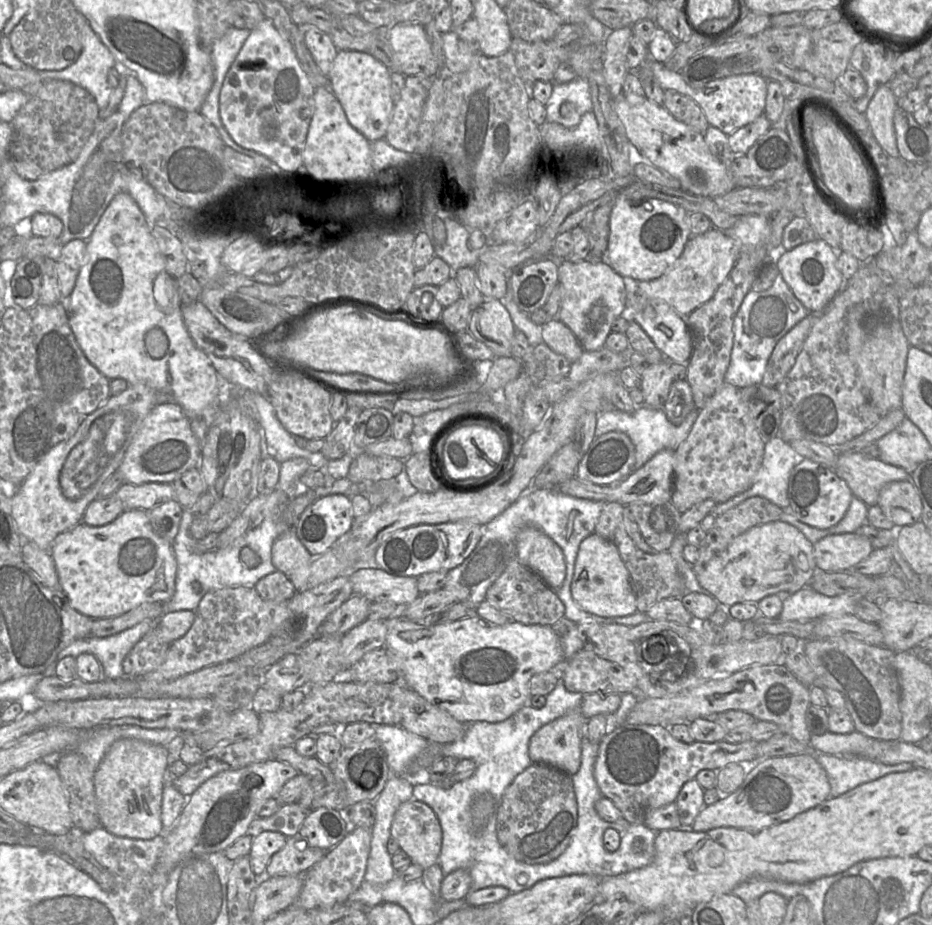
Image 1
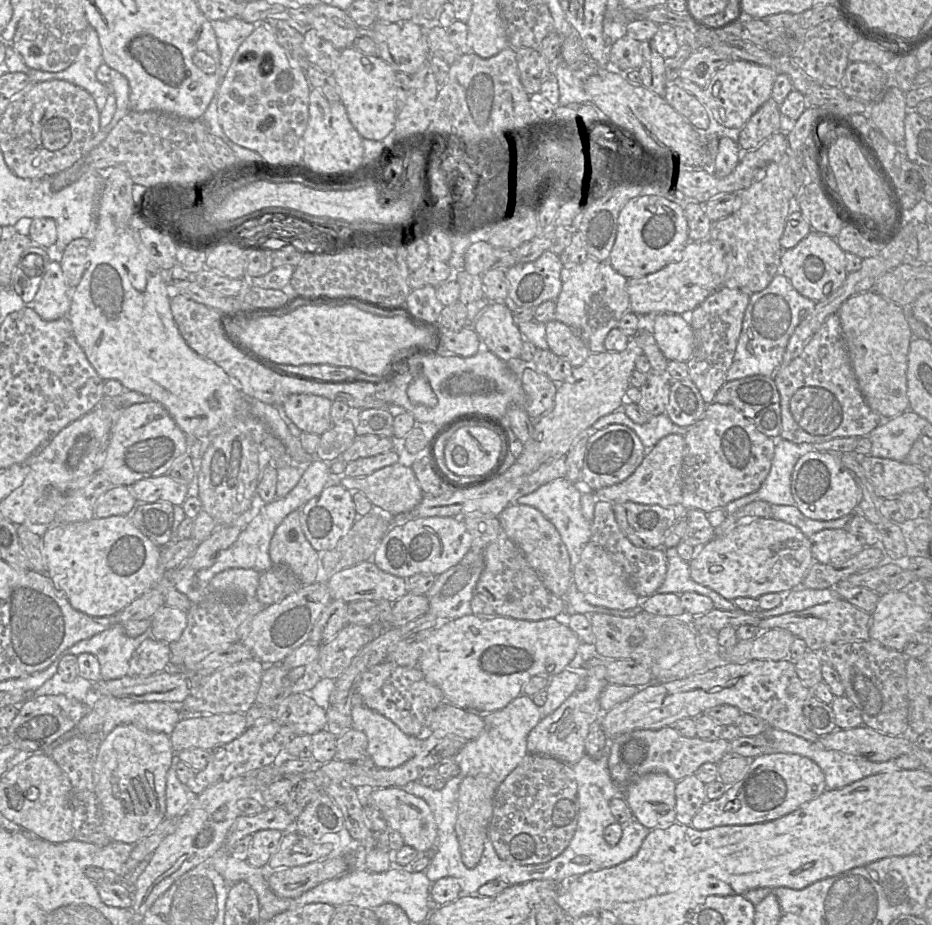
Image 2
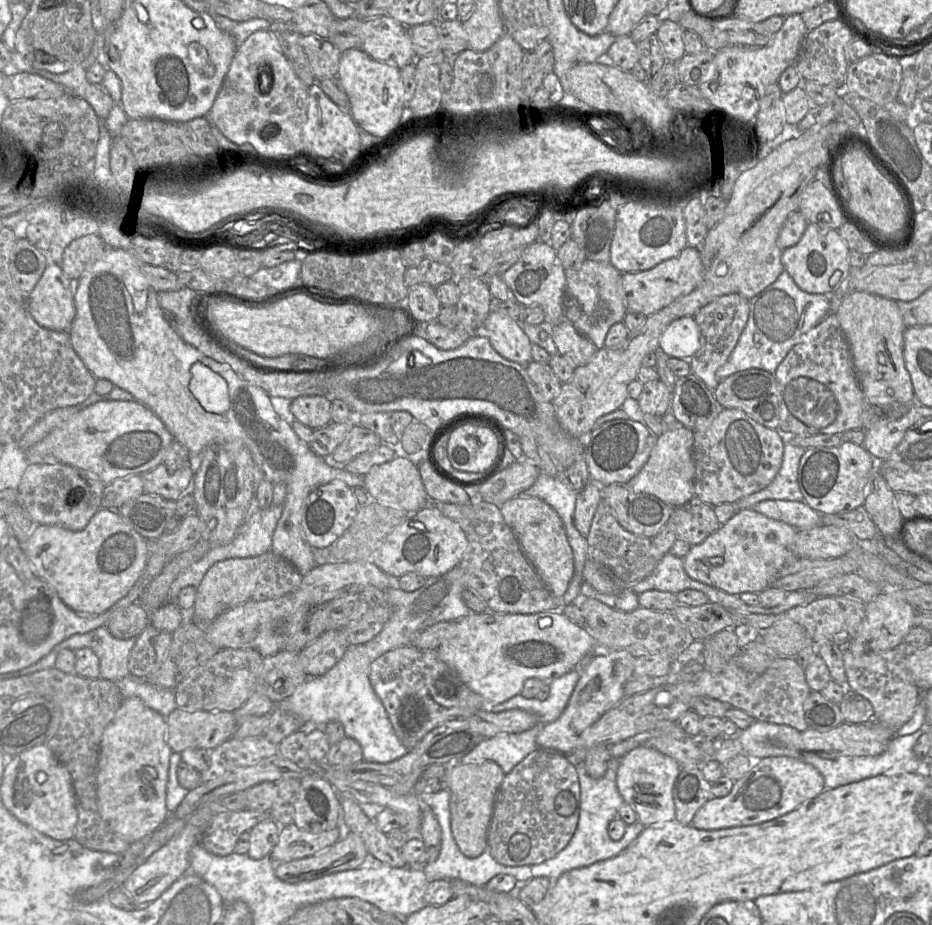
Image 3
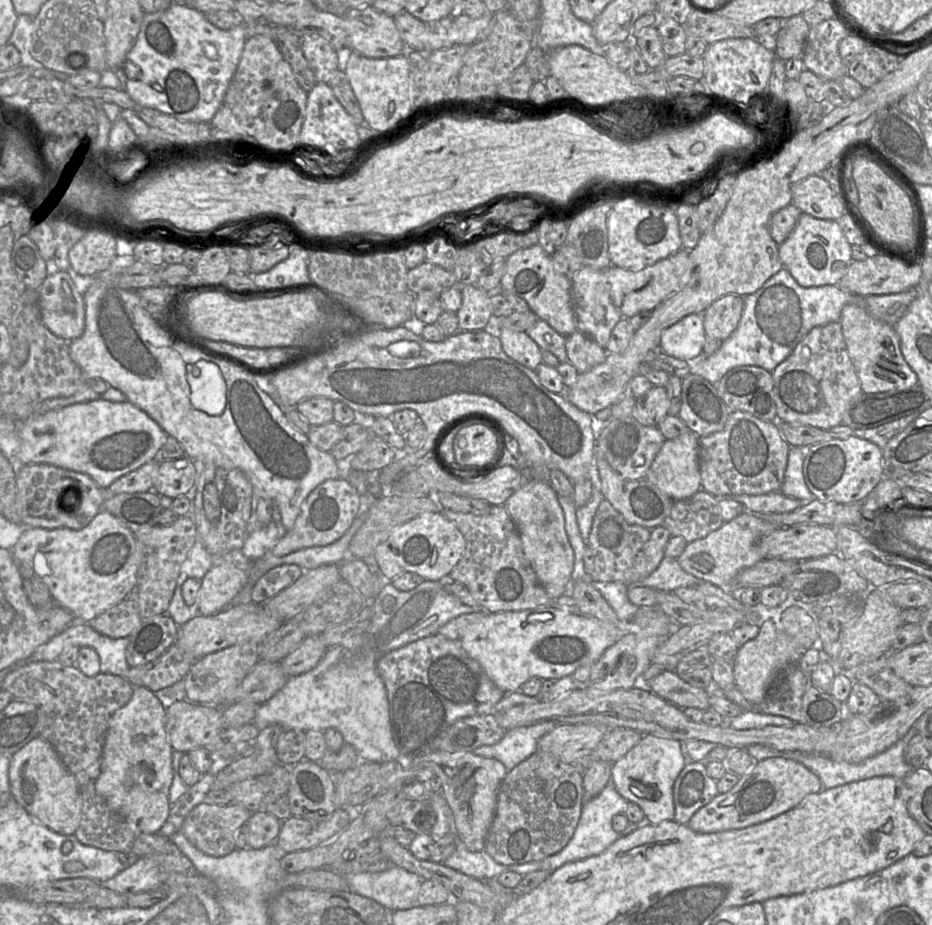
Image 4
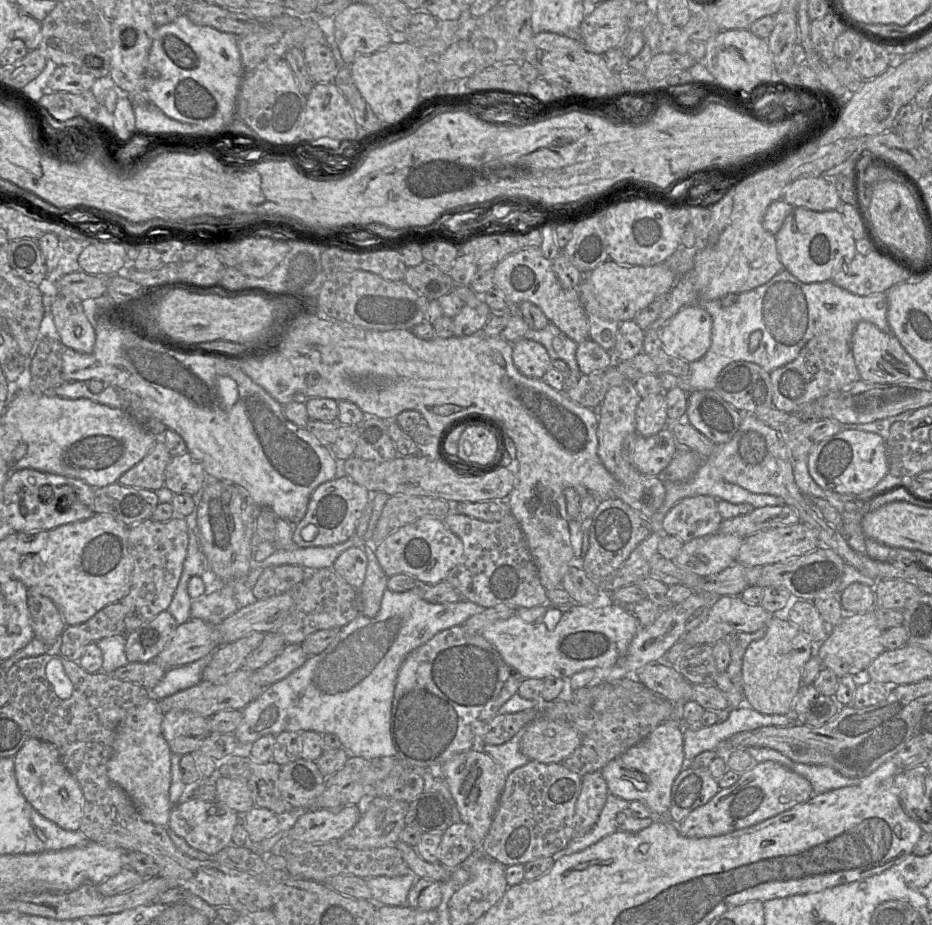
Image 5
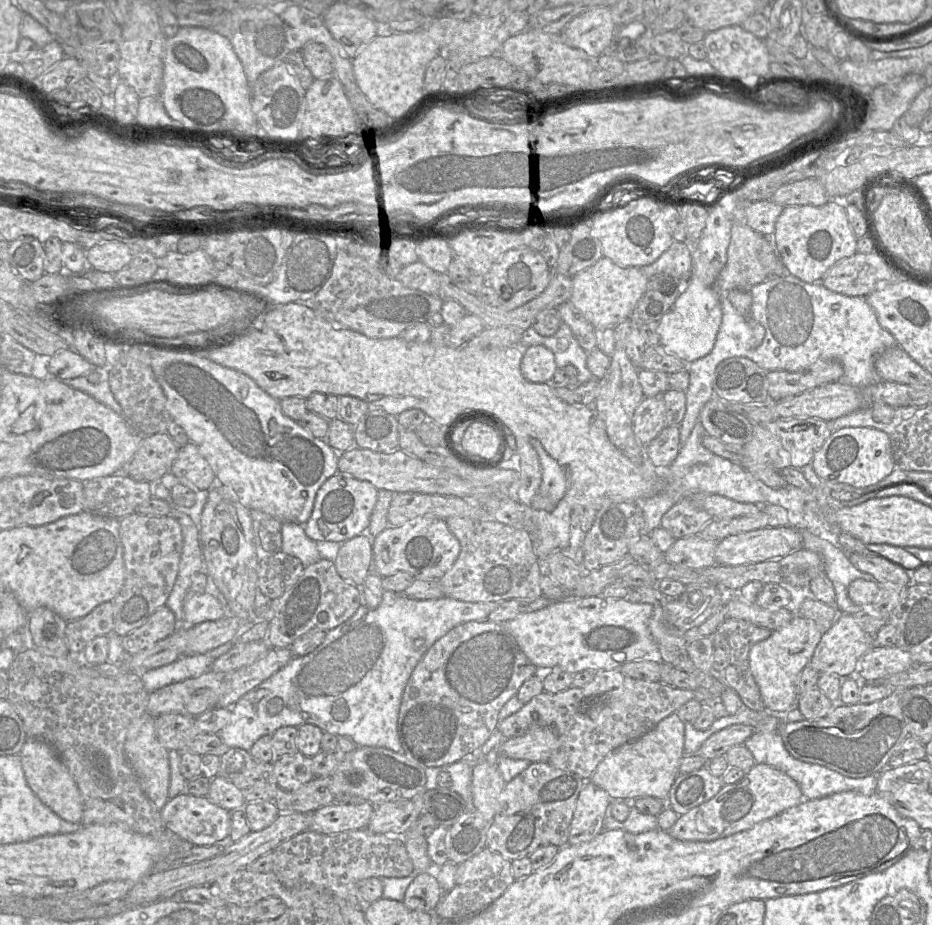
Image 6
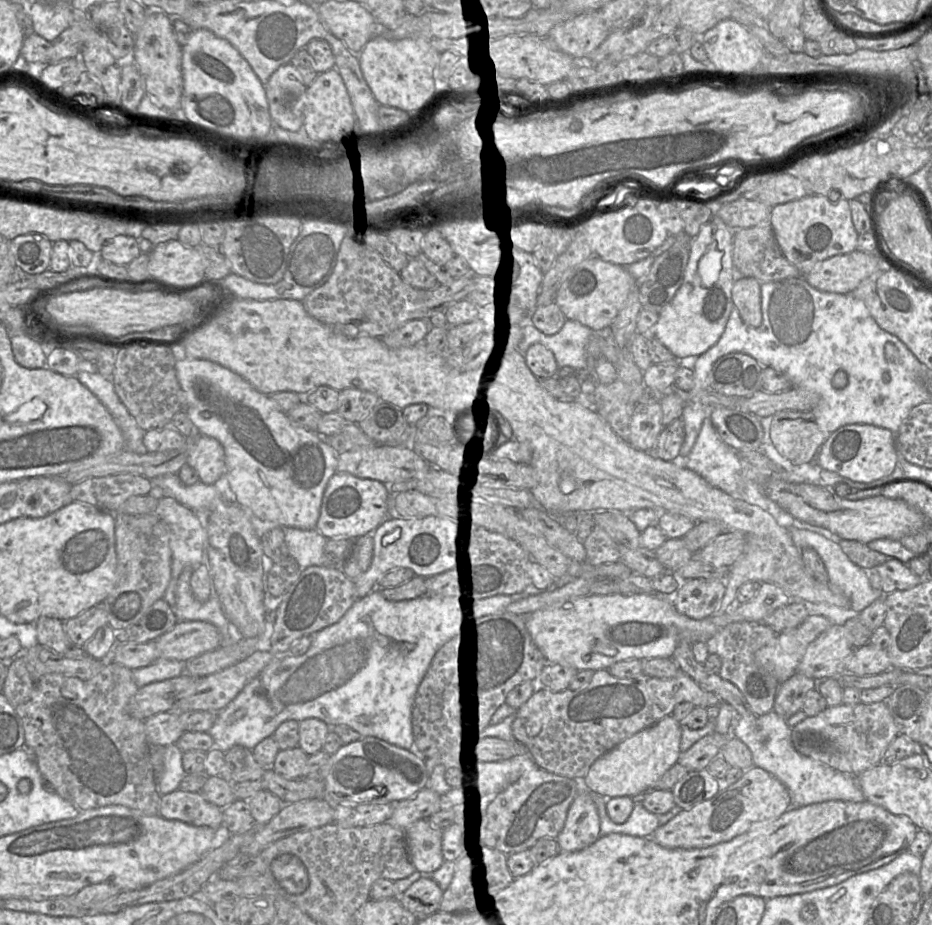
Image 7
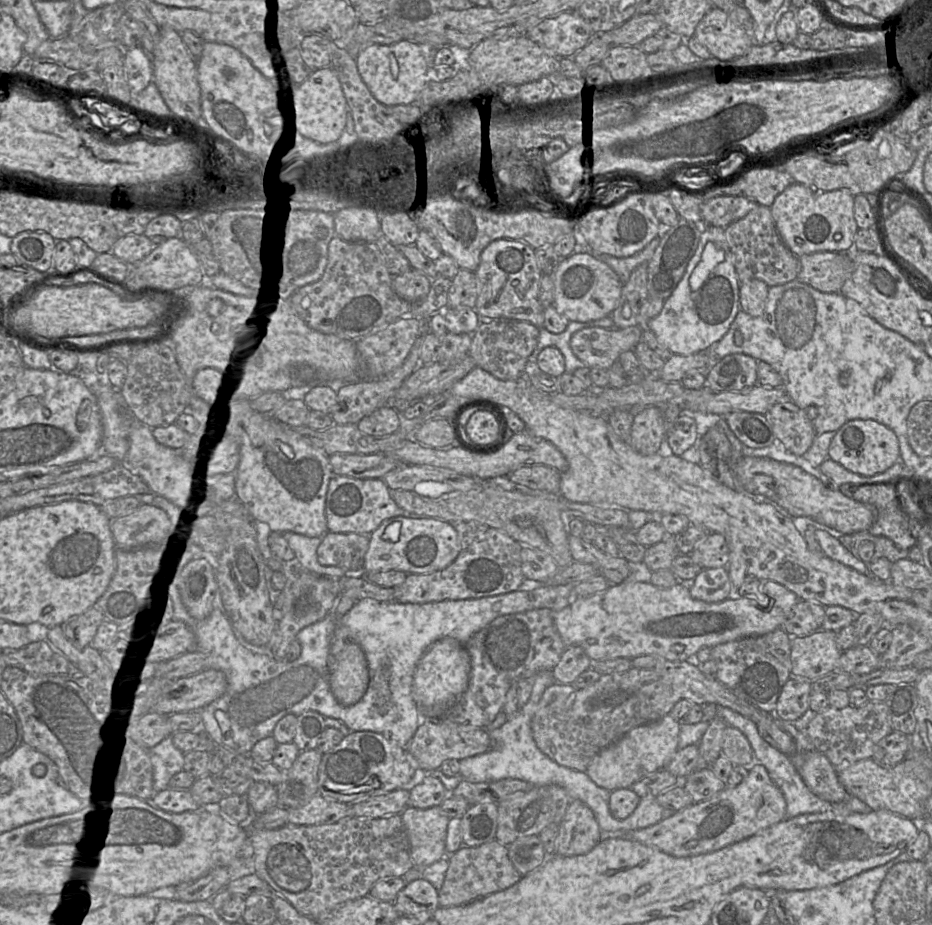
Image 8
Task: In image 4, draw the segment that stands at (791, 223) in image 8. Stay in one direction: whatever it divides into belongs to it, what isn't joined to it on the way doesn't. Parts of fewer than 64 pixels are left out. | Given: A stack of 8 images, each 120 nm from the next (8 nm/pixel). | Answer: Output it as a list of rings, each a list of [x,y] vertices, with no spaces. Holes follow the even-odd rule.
[[[801,213],[793,231],[778,246],[778,256],[783,267],[804,288],[838,285],[853,261],[851,246],[837,221]]]

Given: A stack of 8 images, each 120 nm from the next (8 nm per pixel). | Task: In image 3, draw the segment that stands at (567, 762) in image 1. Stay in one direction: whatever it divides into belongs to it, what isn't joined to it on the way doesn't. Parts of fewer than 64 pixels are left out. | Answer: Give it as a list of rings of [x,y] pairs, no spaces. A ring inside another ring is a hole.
[[[623,649],[595,656],[580,675],[561,716],[545,725],[537,735],[538,749],[552,750],[568,756],[576,747],[582,732],[625,698],[624,685],[633,676],[635,661],[636,658]]]

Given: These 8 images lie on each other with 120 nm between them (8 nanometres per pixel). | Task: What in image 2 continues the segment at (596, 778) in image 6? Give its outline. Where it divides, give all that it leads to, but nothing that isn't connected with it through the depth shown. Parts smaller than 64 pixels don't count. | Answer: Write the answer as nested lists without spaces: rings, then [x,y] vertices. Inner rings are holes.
[[[648,773],[632,780],[622,794],[642,825],[653,830],[676,821],[676,781],[665,773]]]

